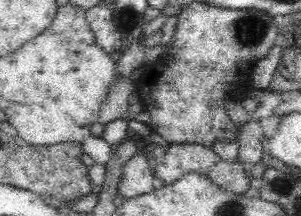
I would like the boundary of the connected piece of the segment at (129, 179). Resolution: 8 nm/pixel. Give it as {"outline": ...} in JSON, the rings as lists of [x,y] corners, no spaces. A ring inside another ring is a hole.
{"outline":[[[135,154],[127,160],[121,168],[121,176],[118,180],[118,194],[125,199],[139,194],[153,192],[158,185],[154,170],[149,165],[145,154]]]}

